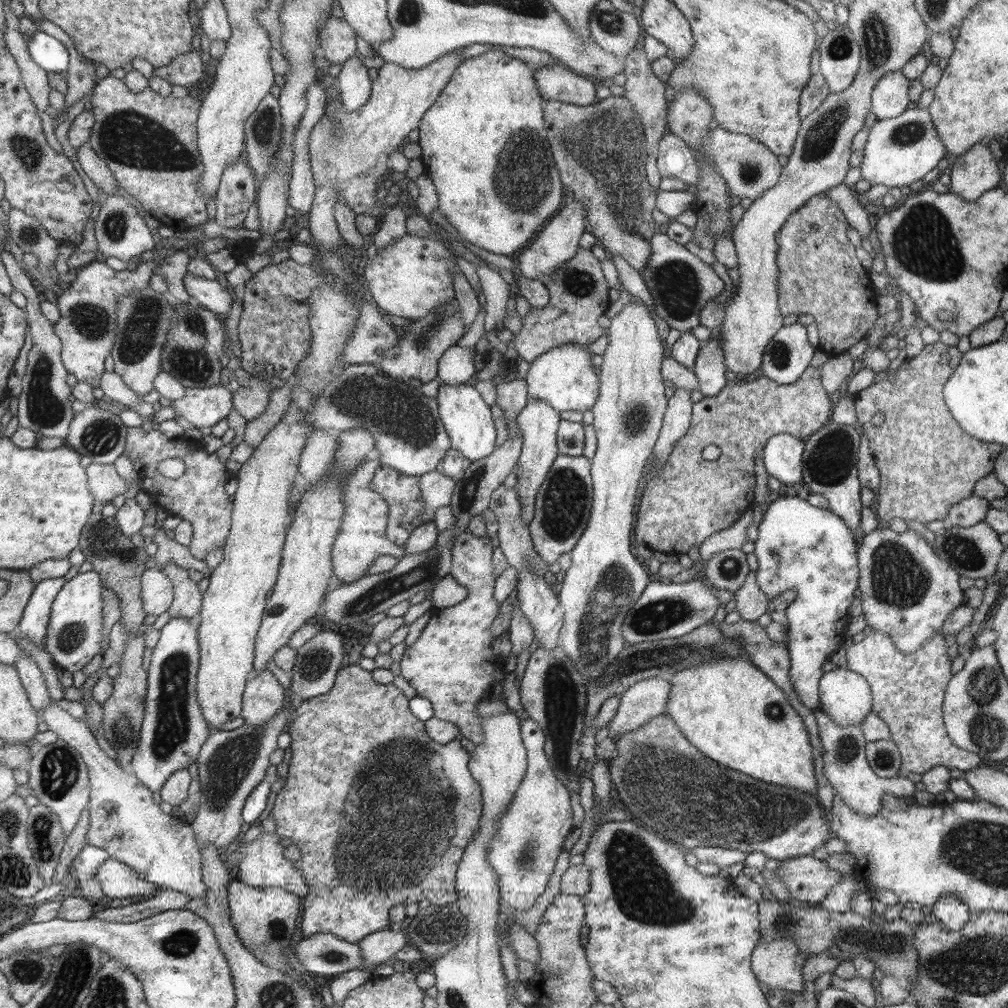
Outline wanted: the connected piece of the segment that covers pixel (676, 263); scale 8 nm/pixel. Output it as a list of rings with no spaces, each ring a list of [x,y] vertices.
[[[664,231],[652,240],[650,262],[641,272],[644,283],[652,295],[655,313],[671,328],[681,332],[699,325],[699,314],[710,299],[724,292],[725,284],[714,269],[694,256],[685,245],[674,242]]]

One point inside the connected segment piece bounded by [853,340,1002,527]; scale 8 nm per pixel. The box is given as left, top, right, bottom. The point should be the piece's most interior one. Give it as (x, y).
(928, 463)

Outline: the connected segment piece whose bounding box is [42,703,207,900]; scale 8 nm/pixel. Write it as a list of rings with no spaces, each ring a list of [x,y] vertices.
[[[57,703],[51,704],[44,714],[42,721],[45,721],[50,730],[58,734],[59,738],[69,742],[75,749],[78,749],[86,759],[92,777],[93,791],[89,808],[92,811],[93,825],[89,834],[89,844],[99,846],[111,852],[111,856],[134,867],[139,874],[147,878],[158,887],[159,890],[170,889],[183,892],[194,899],[203,899],[207,895],[207,885],[203,880],[203,855],[200,846],[188,824],[180,824],[180,818],[166,816],[164,810],[150,796],[150,789],[141,781],[132,769],[121,767],[119,762],[110,758],[110,754],[100,746],[95,732],[86,720],[76,718],[71,712],[64,710]]]

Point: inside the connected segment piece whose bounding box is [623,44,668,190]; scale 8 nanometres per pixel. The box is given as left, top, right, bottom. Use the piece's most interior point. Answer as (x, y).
(646, 93)

